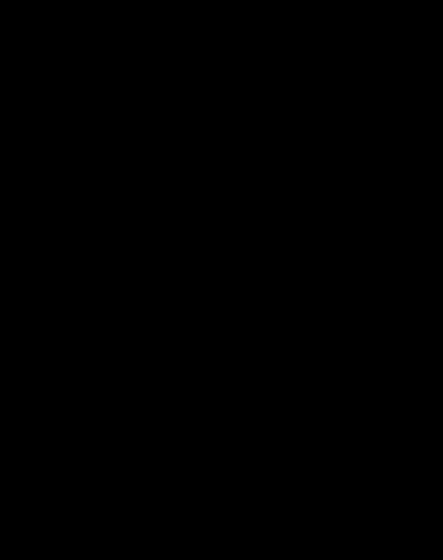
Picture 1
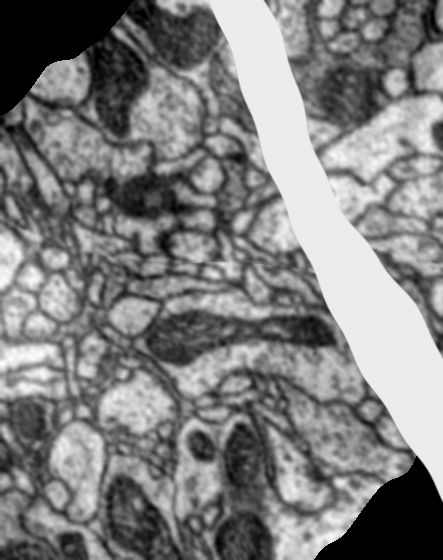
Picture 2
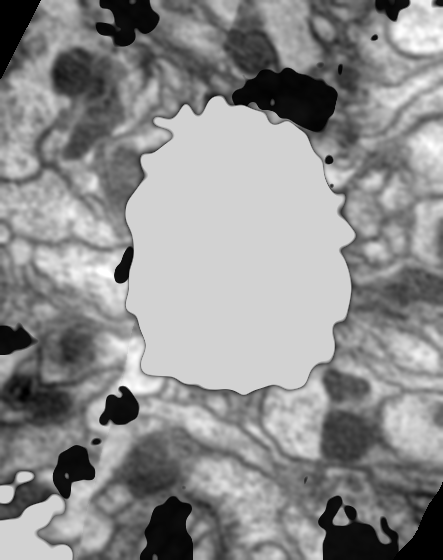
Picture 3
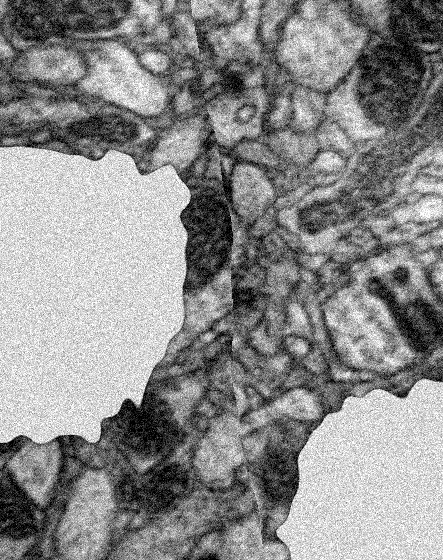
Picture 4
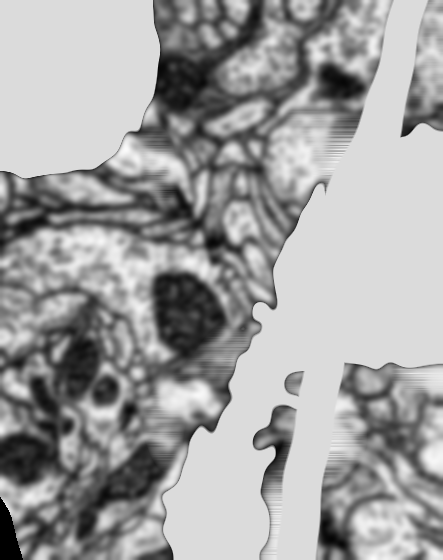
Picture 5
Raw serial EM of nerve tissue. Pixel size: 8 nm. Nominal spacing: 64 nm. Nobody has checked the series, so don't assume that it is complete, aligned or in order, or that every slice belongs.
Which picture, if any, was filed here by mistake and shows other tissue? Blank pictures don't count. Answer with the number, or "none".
none

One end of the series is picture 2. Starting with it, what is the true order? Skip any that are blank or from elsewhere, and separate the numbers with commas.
2, 5, 3, 4

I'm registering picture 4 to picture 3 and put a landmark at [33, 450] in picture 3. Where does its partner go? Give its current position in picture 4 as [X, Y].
[177, 532]

